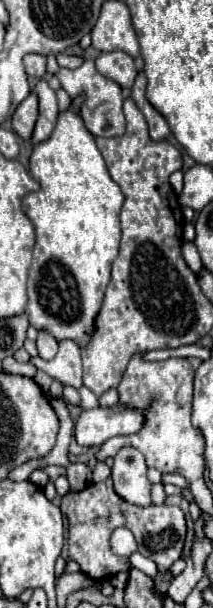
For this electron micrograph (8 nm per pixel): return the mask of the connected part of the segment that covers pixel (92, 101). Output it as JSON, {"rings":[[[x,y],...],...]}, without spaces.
{"rings":[[[85,60],[83,66],[79,66],[75,70],[61,68],[57,72],[57,78],[61,80],[61,86],[67,90],[67,94],[71,98],[75,98],[81,92],[87,94],[87,100],[81,106],[81,116],[83,116],[83,122],[85,122],[85,126],[89,128],[89,132],[93,136],[103,136],[103,138],[123,136],[123,132],[125,132],[125,118],[123,118],[123,110],[121,110],[121,106],[123,106],[121,88],[113,80],[107,80],[103,74],[97,72],[95,60]]]}

